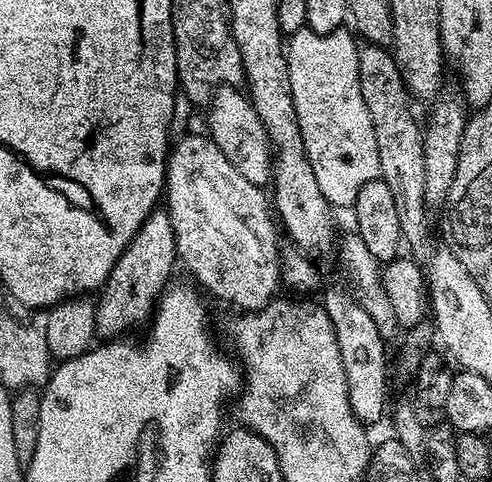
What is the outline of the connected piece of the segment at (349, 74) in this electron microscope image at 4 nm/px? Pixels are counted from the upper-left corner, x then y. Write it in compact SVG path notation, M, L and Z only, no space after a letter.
M305 27L291 34L286 41L290 91L294 95L294 111L298 127L302 131L303 146L306 147L307 158L310 159L323 197L336 209L340 209L342 205L353 206L358 191L366 183L379 178L381 167L374 138L374 124L362 97L362 83L359 79L361 46L356 45L357 38L346 30L347 28L341 27L333 33L316 33Z

